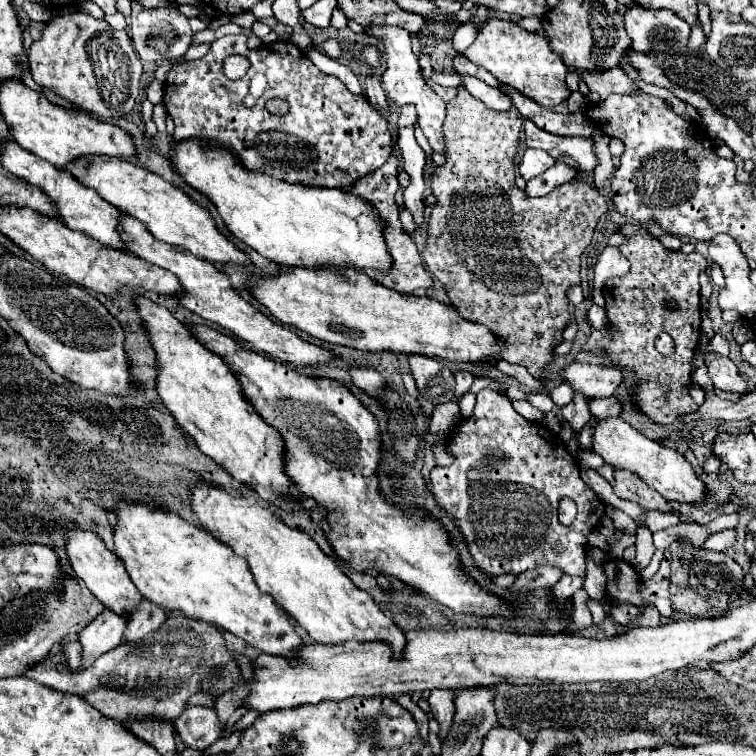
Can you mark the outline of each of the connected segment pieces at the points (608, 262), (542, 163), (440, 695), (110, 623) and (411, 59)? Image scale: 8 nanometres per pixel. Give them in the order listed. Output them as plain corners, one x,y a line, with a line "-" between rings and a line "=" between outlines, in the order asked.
606,246
598,257
596,268
594,268
594,288
602,288
608,278
620,276
628,272
628,260
620,254
618,248
=
528,148
518,164
518,172
522,174
524,180
530,180
542,172
546,172
550,166
556,164
556,158
552,158
546,150
534,150
=
432,690
430,692
430,698
428,698
428,704
430,704
430,710
434,714
434,720
440,724
440,740
446,742
448,740
448,734
452,730
452,718
454,718
454,692
450,690
=
104,610
98,614
82,632
80,632
80,646
82,646
82,666
92,666
104,652
120,646
122,632
126,626
126,618
114,614
112,610
=
368,28
368,34
378,36
384,40
384,58
386,58
386,70
382,74
382,84
386,88
388,98
398,107
414,104
418,110
418,122
428,138
434,152
444,154
444,136
442,136
442,112
446,112
446,102
420,78
418,74
418,58
412,52
410,34
404,28

